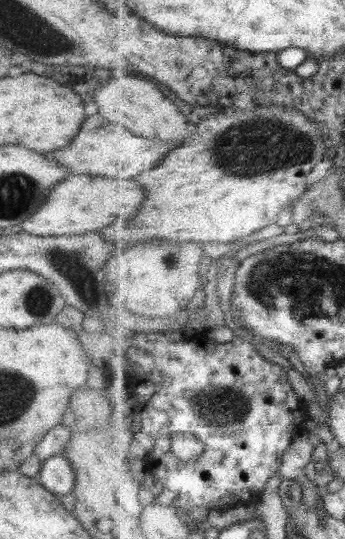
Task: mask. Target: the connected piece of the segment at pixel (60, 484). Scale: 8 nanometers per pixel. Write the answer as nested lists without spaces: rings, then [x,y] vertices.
[[[64,454],[50,456],[42,462],[40,485],[56,496],[73,493],[76,485],[76,471]]]

